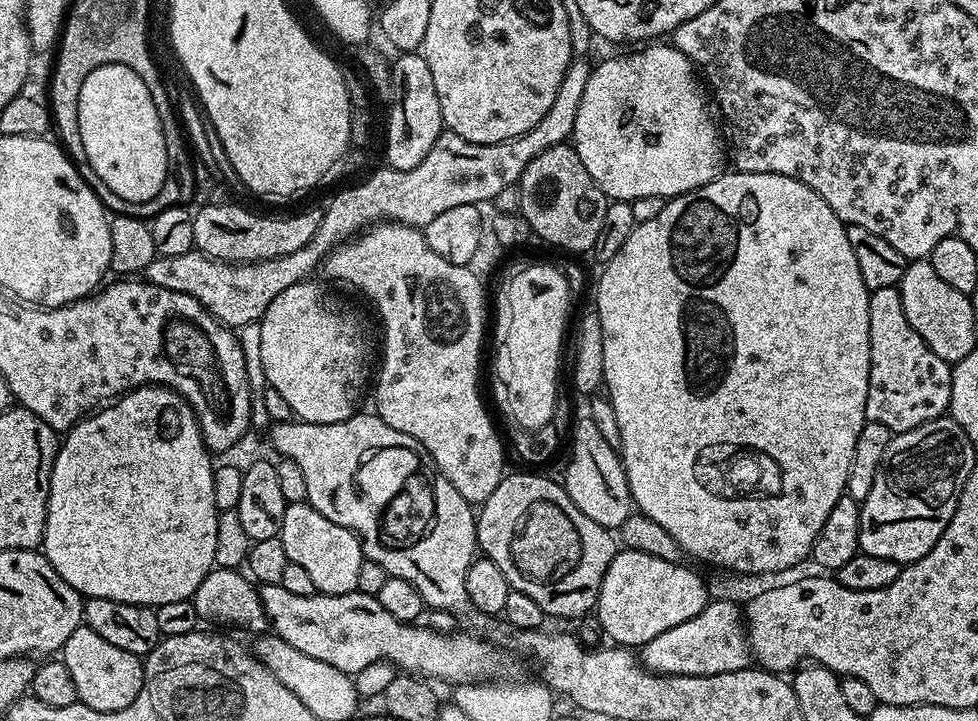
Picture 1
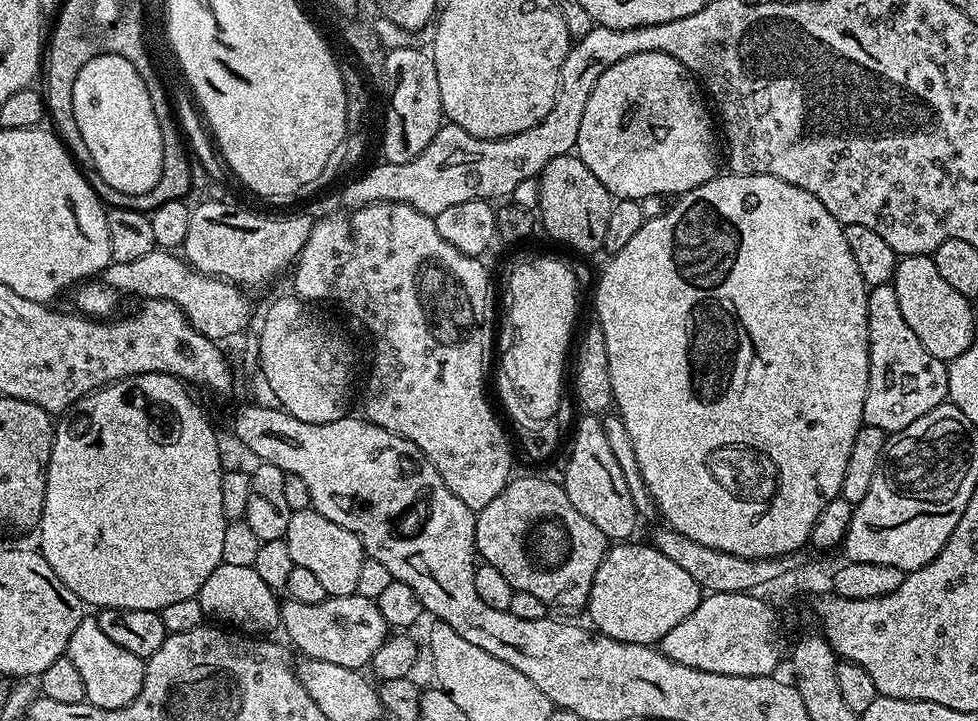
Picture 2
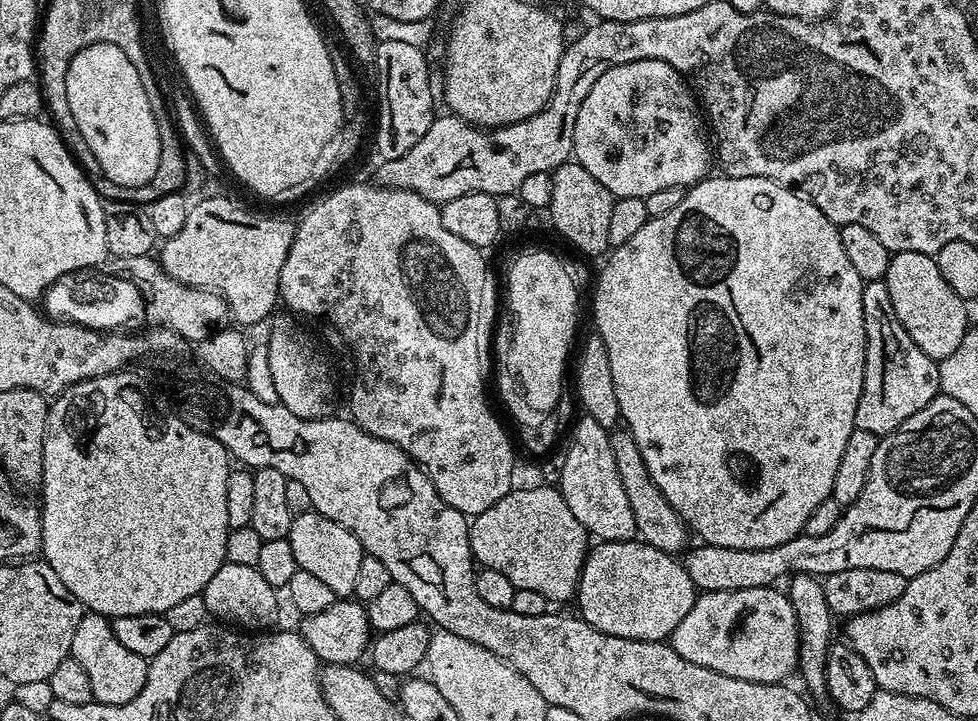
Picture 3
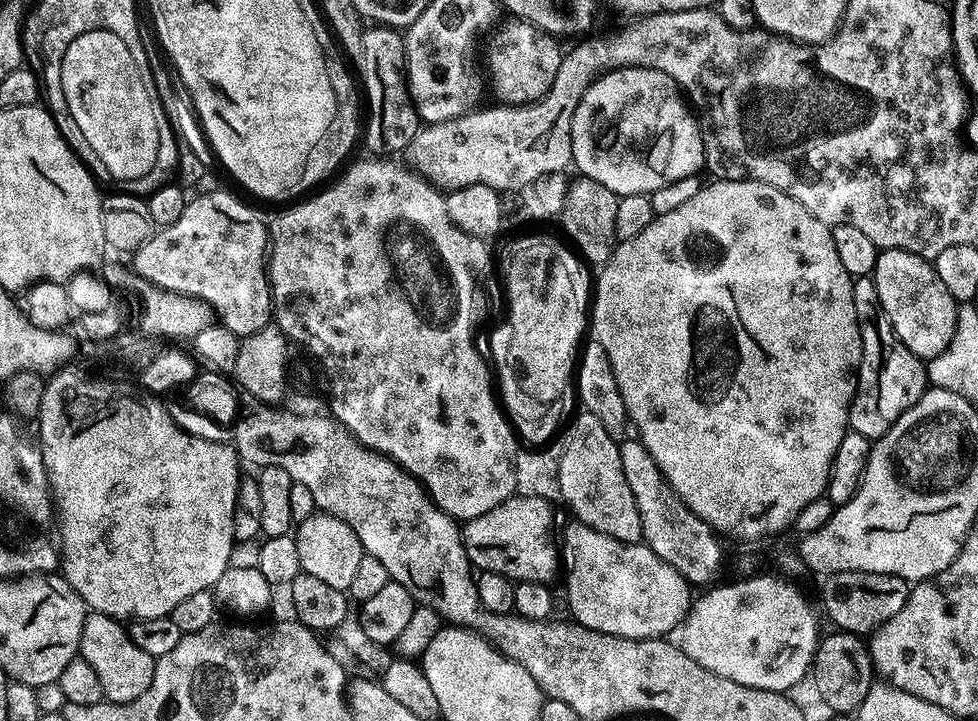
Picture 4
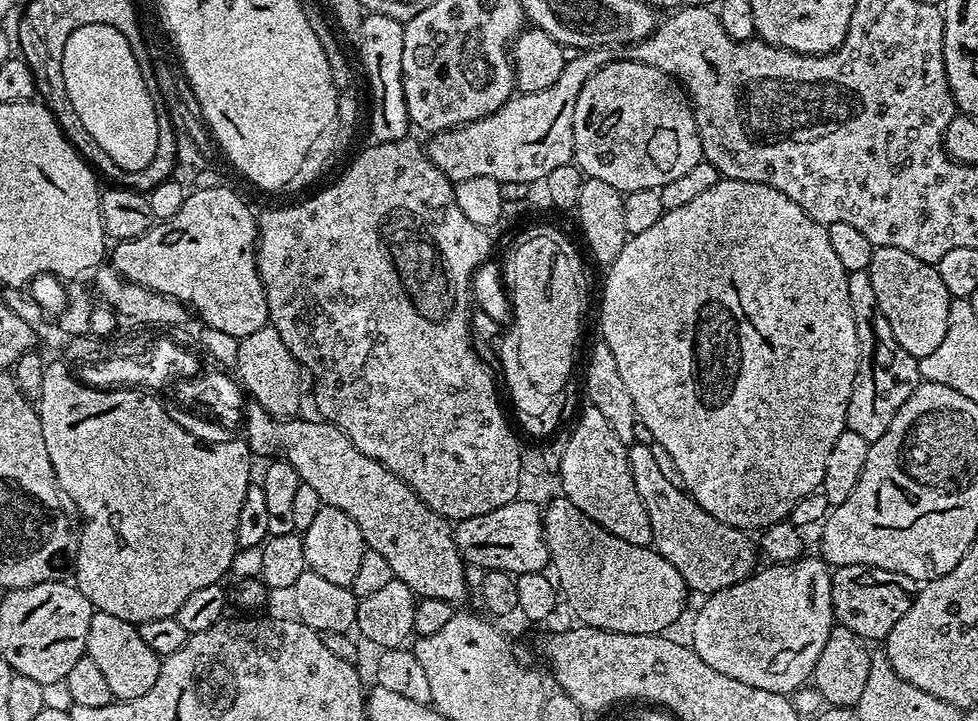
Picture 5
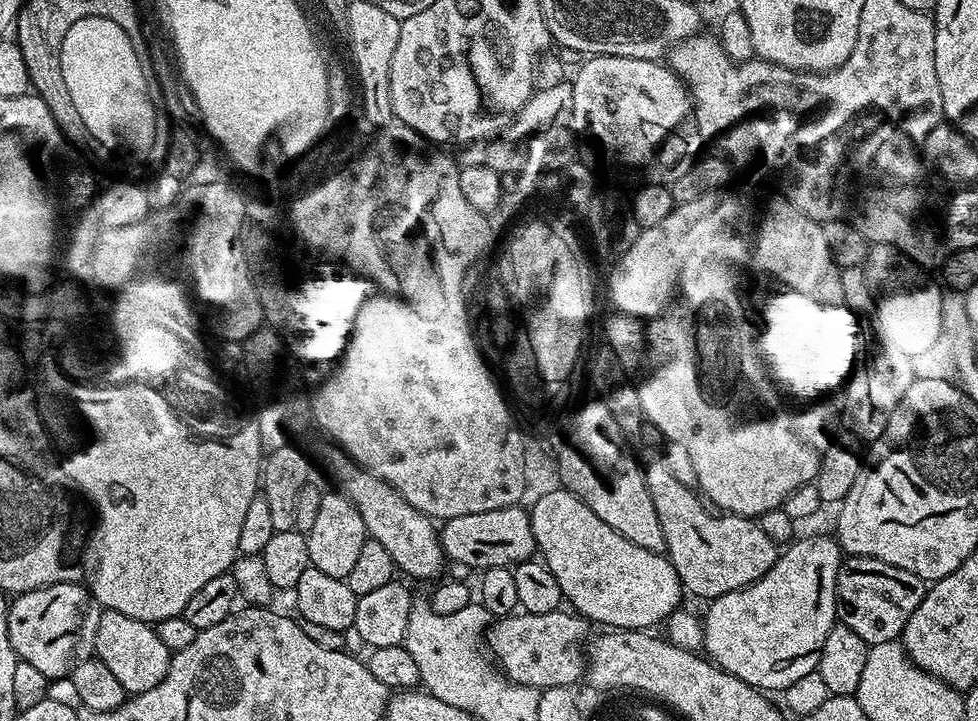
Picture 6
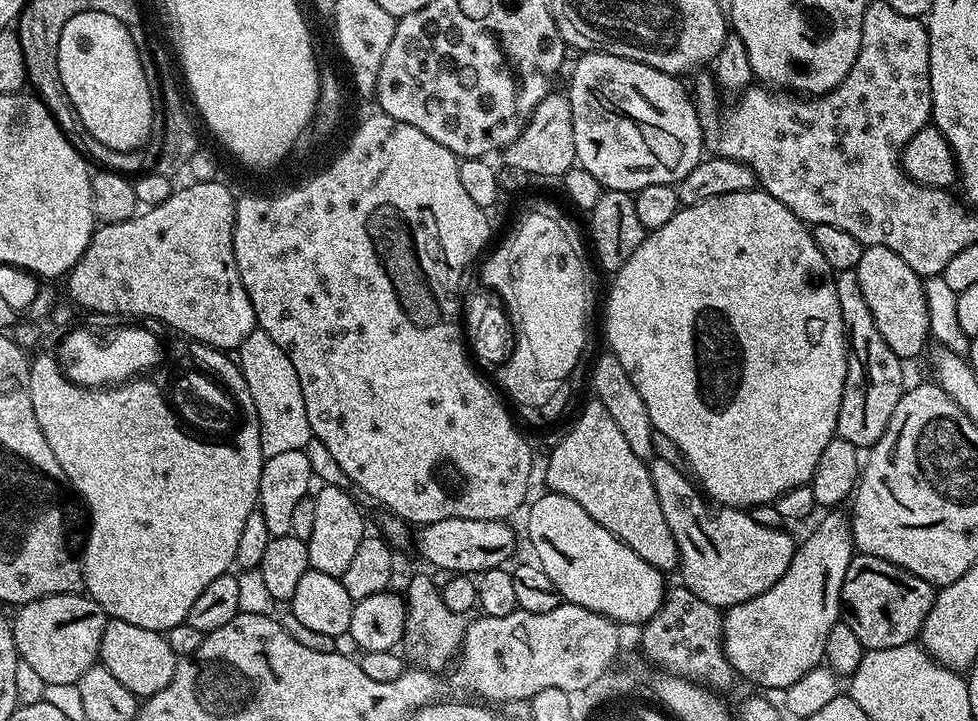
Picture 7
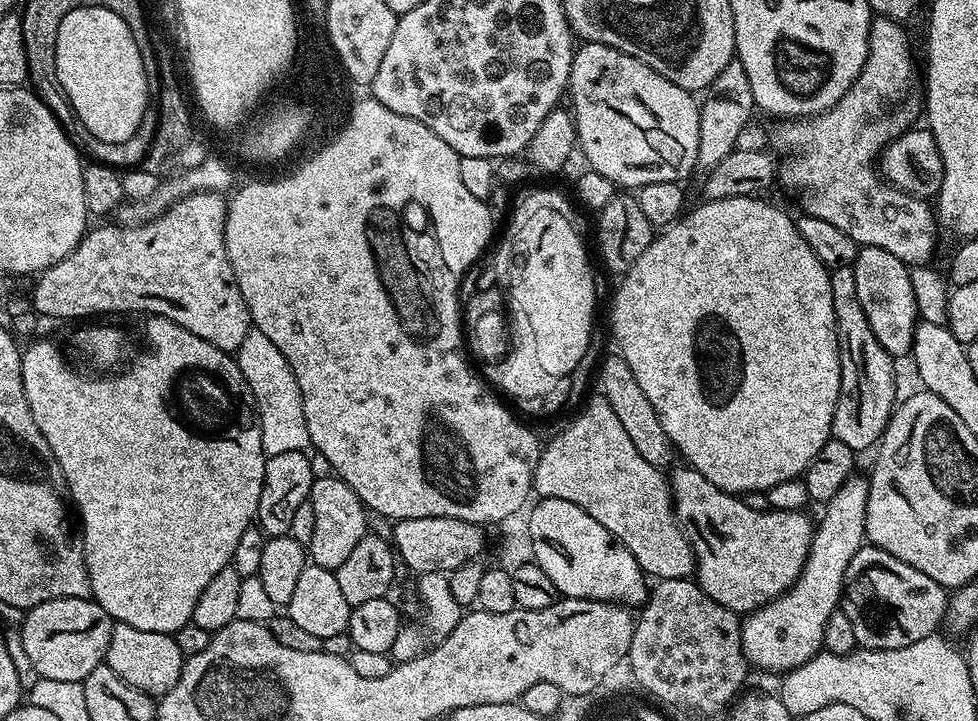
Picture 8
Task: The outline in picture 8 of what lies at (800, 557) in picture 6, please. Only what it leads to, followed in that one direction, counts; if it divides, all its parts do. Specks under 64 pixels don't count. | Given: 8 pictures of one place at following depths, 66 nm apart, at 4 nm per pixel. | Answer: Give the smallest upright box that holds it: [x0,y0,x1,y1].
[740,475,868,674]

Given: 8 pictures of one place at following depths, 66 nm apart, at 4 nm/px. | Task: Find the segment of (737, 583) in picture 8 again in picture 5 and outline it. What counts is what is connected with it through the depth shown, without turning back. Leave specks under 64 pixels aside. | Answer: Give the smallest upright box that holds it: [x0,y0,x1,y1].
[627,442,758,594]

